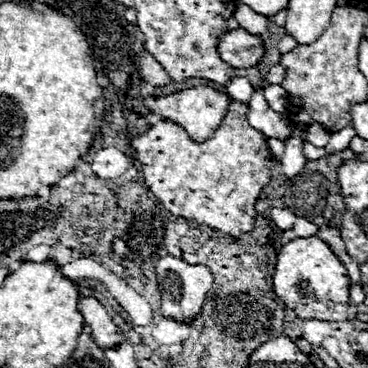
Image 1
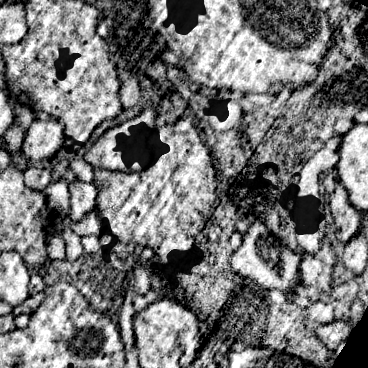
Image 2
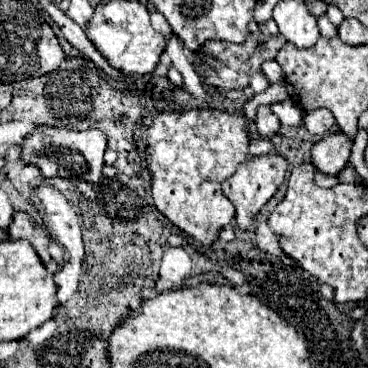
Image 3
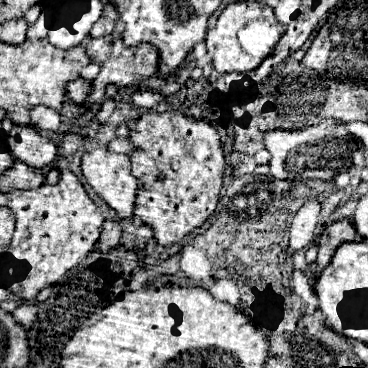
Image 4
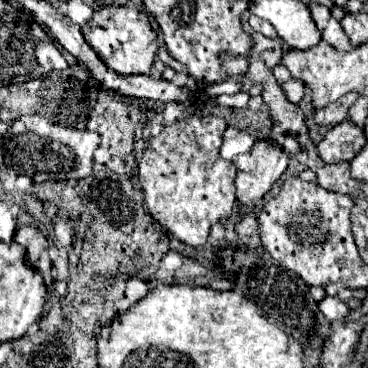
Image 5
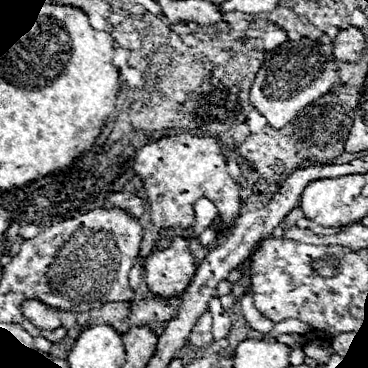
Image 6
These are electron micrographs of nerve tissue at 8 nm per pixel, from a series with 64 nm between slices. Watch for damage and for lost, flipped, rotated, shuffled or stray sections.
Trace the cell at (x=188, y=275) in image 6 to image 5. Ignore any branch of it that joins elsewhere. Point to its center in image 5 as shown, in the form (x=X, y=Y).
(x=258, y=170)

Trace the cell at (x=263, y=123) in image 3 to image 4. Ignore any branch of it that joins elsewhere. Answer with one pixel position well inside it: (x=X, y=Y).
(x=109, y=105)

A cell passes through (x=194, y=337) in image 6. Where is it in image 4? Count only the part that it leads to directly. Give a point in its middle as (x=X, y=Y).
(x=77, y=90)

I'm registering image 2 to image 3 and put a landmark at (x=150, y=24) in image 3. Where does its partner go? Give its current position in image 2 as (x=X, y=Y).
(x=142, y=342)

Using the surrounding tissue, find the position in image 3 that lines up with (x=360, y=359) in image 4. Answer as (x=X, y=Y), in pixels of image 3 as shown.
(x=7, y=359)

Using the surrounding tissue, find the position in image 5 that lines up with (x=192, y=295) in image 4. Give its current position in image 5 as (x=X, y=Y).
(x=175, y=295)

